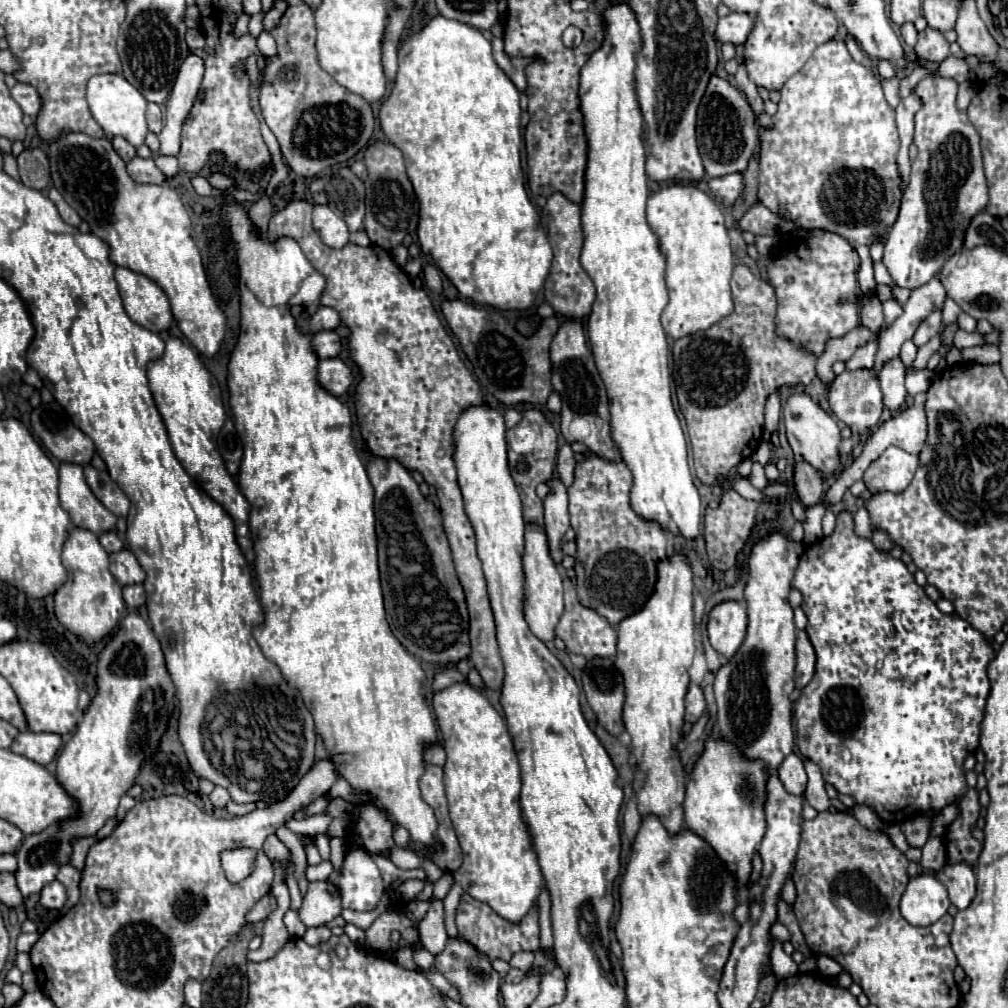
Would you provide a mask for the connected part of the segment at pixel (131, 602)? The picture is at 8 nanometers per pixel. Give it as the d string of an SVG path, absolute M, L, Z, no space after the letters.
M127 585L123 587L123 599L131 611L145 605L145 589L143 585Z

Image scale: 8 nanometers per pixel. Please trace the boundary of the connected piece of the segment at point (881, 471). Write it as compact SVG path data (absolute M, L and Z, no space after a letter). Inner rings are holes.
M889 447L877 461L869 465L863 475L863 481L873 495L883 491L901 493L911 483L917 465L919 461L915 455L899 447Z

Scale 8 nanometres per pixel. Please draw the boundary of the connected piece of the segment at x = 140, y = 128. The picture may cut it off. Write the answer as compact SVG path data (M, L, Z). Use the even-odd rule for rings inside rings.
M117 73L93 75L87 83L87 103L89 103L91 115L103 127L107 139L121 135L133 147L143 145L145 135L147 135L147 121L145 121L147 101L123 75L117 75Z

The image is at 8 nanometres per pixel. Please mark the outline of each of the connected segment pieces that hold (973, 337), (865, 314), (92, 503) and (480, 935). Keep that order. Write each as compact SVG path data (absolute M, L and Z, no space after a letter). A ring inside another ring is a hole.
M958 329L953 340L953 346L957 347L957 349L965 349L965 347L981 347L981 345L987 345L987 341L985 341L985 337L975 333L968 333L964 330Z
M863 299L861 305L861 323L875 335L879 335L885 317L883 317L883 309L881 309L881 301L879 299Z
M63 463L59 467L59 499L71 521L81 529L103 535L113 531L117 525L117 517L91 493L89 485L85 483L81 465Z
M465 895L465 901L461 901L457 909L457 929L459 929L459 937L471 943L475 949L479 949L479 953L487 955L489 959L509 961L519 951L539 949L539 919L537 917L539 917L537 907L531 907L529 913L519 923L511 923L499 917L487 903L473 901L469 895Z

